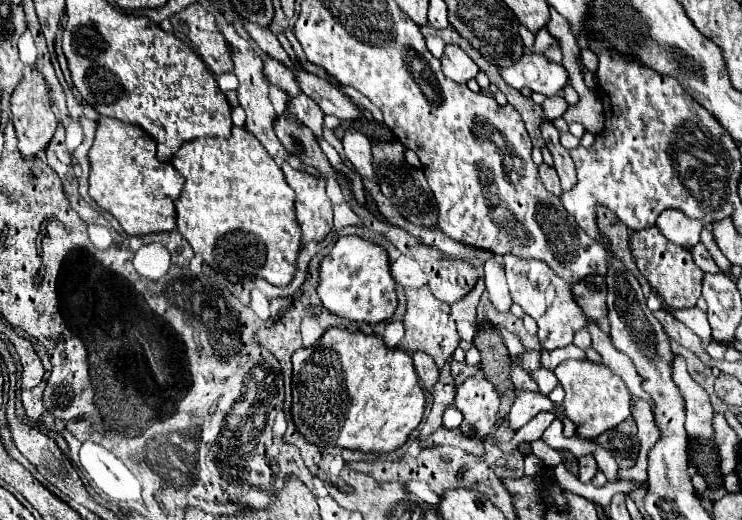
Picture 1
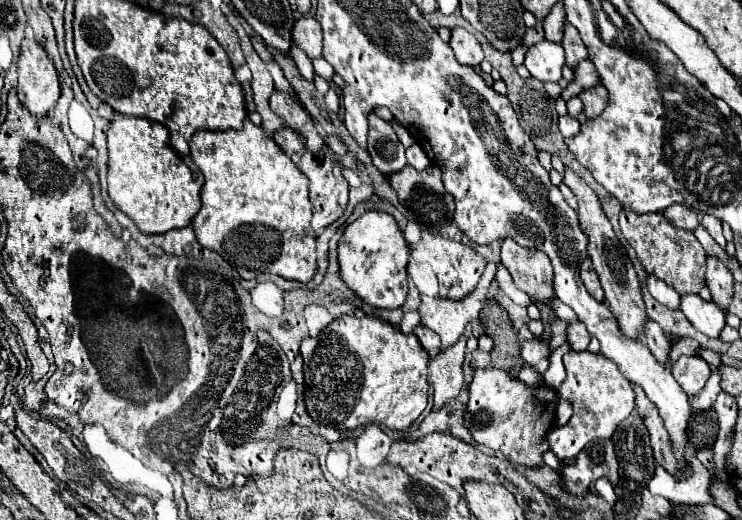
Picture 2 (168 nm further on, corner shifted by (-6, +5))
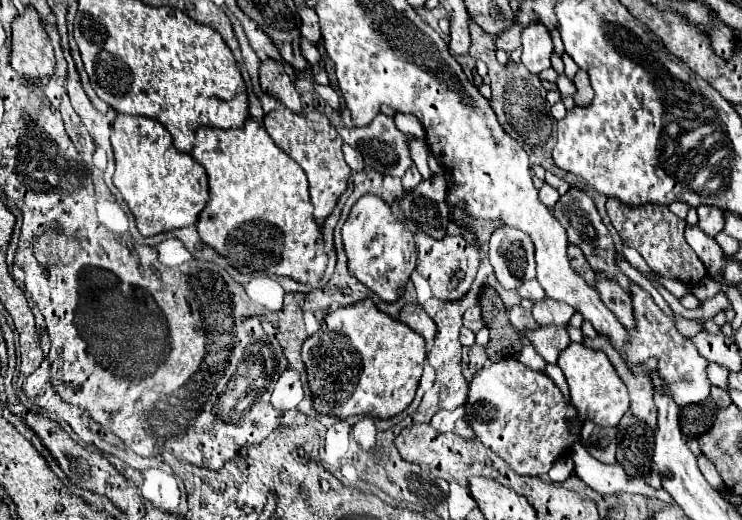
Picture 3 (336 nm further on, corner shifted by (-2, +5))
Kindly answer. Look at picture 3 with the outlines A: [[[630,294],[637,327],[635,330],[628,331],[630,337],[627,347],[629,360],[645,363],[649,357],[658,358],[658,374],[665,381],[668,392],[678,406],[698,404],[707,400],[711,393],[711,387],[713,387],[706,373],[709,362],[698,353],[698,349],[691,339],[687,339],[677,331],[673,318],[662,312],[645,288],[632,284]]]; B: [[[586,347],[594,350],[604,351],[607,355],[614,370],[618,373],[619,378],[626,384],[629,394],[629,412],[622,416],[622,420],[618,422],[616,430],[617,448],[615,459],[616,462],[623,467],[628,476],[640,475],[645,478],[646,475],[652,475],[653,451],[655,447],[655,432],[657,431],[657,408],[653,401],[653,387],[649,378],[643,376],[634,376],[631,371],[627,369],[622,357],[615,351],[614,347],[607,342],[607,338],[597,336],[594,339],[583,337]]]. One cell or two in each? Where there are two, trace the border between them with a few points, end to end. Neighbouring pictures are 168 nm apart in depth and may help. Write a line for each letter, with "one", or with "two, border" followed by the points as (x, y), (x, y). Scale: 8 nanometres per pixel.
A: one
B: two, border (629, 412), (643, 421), (654, 432)

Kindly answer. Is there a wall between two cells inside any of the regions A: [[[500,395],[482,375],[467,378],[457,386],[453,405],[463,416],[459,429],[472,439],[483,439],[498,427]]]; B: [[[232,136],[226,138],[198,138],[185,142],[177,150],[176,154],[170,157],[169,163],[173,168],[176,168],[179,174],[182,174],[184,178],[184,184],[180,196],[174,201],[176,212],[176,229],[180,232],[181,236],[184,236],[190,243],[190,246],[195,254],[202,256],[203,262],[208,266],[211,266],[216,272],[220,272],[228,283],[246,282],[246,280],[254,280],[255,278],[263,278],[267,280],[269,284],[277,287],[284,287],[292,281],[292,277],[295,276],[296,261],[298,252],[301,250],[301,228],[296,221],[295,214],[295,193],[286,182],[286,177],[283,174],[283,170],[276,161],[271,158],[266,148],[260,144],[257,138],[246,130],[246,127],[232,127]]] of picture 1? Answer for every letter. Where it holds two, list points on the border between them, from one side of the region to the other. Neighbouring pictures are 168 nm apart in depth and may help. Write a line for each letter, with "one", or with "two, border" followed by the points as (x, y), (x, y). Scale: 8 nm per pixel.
A: one
B: one

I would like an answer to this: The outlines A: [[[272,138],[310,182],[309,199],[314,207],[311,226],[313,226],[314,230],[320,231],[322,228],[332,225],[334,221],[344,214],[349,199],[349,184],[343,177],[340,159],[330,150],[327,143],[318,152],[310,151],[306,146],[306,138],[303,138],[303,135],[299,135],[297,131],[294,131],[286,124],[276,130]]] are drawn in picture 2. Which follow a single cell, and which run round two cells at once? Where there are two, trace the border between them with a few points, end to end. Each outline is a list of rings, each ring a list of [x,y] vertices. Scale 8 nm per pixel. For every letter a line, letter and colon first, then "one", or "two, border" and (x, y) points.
A: one

